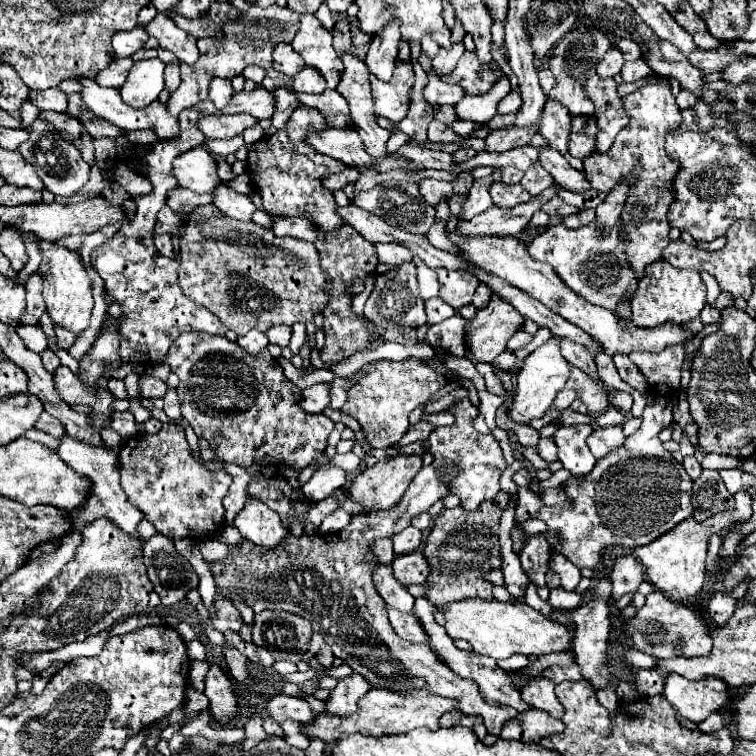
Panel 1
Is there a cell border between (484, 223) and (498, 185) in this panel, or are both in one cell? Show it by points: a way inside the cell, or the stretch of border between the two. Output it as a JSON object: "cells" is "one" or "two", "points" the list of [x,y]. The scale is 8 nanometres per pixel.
{"cells":"two","points":[[494,205],[498,207],[512,208],[517,206],[517,204],[529,202],[529,200],[532,197]]}

